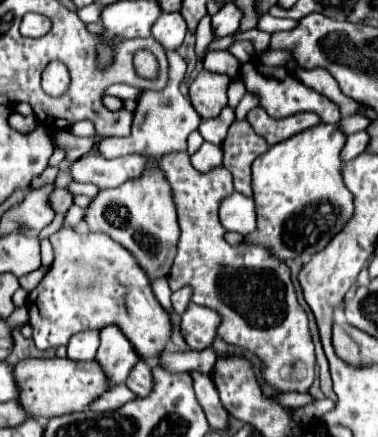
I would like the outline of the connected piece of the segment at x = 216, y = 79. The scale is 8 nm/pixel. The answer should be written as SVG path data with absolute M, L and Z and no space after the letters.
M201 70L189 86L189 98L201 118L217 118L227 106L229 78Z

